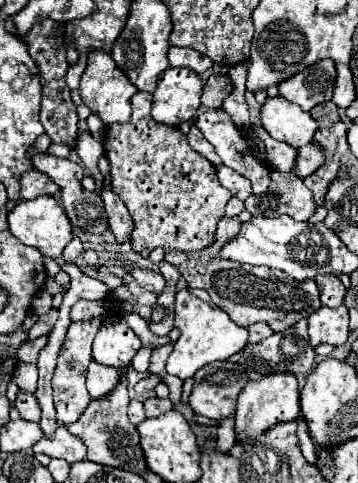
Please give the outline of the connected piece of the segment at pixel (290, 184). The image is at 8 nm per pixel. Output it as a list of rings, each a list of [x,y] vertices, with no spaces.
[[[271,170],[269,176],[269,190],[263,196],[249,196],[245,200],[245,210],[249,210],[251,216],[261,218],[277,218],[287,214],[293,220],[307,220],[311,210],[315,210],[315,202],[303,180],[279,170]]]

